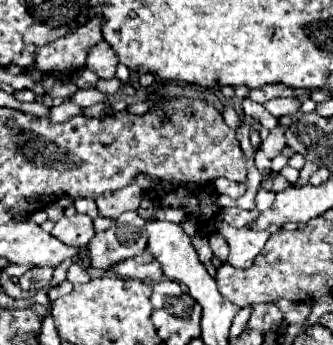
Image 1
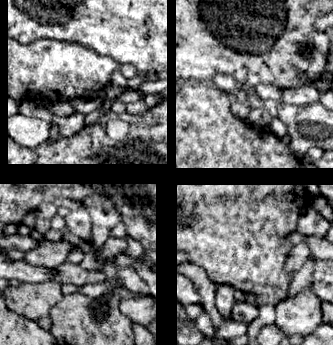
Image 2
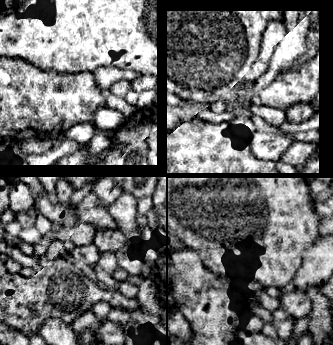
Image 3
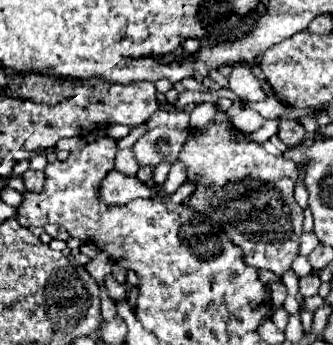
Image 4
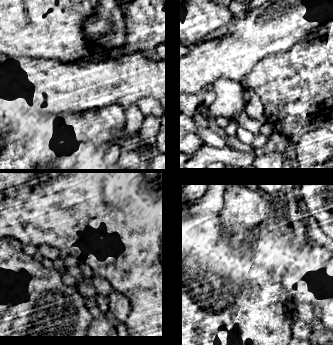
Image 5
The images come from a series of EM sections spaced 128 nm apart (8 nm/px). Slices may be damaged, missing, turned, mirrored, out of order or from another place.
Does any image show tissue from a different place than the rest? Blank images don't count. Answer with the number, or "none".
none

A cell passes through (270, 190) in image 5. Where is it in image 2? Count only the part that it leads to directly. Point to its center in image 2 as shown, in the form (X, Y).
(303, 96)

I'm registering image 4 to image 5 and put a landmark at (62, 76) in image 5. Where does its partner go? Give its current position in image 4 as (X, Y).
(63, 80)

